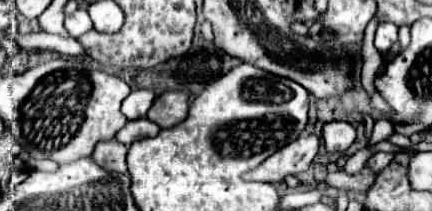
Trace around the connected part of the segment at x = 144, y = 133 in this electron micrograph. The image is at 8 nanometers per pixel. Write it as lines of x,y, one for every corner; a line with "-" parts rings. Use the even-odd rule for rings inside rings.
141,118
141,120
133,120
133,122
127,122
123,126
123,130
119,130
119,134
115,136
119,142
123,142
125,146
131,146
135,140
141,140
141,138
149,138
149,136
155,136
159,134
159,126
147,118

